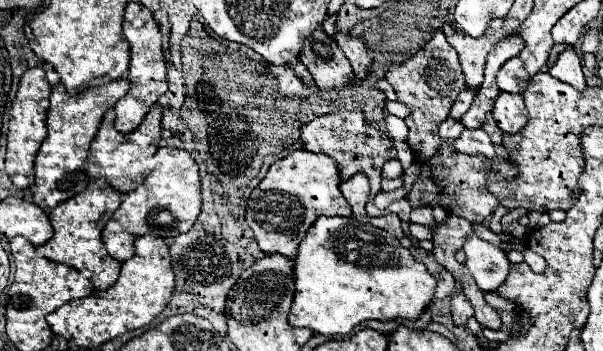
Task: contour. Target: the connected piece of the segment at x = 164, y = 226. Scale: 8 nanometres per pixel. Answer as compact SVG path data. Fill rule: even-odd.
M165 146L155 154L155 168L147 180L133 192L123 196L121 208L115 210L107 226L103 228L103 246L117 262L125 262L133 256L133 240L143 234L155 234L161 238L179 236L187 232L201 212L201 184L199 170L189 152Z

